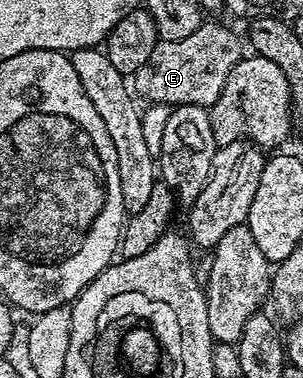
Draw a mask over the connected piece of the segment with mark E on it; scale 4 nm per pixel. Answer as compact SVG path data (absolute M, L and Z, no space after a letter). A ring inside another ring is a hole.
M203 22L199 30L187 34L187 38L158 42L155 50L151 50L151 58L147 58L132 77L132 87L138 97L146 96L146 101L155 104L194 104L210 109L219 94L223 94L231 70L243 59L241 44L243 48L242 37L240 40L231 29Z

